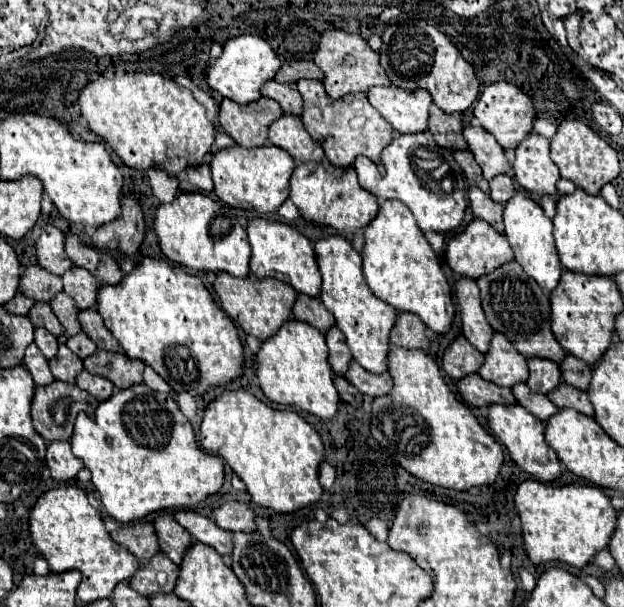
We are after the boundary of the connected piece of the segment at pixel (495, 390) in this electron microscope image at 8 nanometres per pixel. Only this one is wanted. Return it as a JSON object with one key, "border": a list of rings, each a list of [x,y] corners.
{"border":[[[469,375],[457,383],[457,389],[463,397],[473,407],[491,407],[495,403],[517,403],[515,395],[507,387],[495,387],[495,383],[487,383],[479,375]]]}

